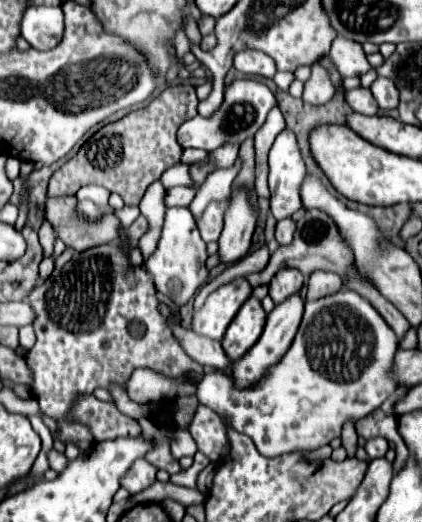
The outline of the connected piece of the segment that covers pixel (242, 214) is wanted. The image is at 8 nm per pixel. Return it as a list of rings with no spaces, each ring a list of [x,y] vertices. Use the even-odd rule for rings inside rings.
[[[232,188],[230,208],[224,216],[224,230],[218,240],[222,262],[236,262],[248,254],[256,226],[256,210],[250,204],[250,188]]]

